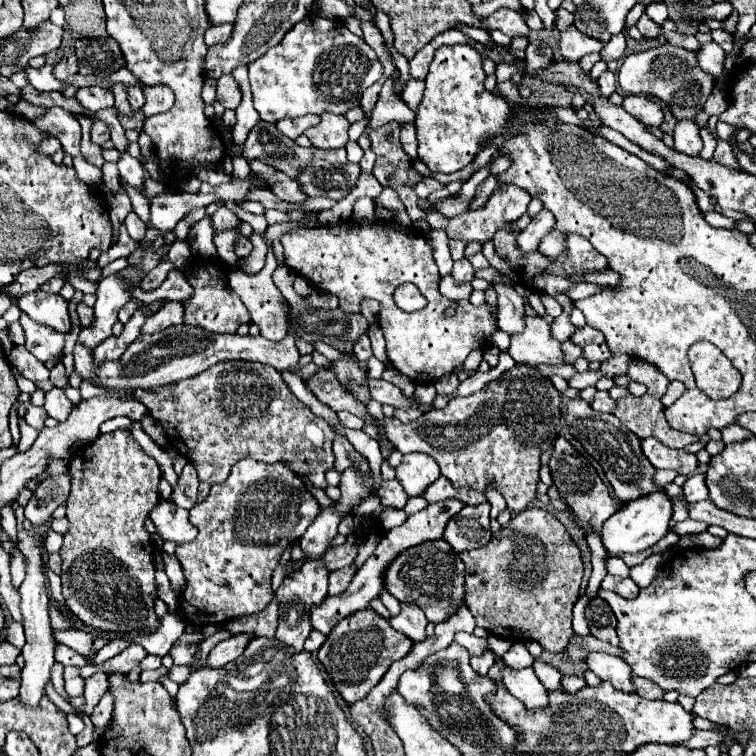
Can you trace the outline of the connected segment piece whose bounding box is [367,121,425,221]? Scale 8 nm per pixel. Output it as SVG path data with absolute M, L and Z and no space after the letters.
M391 121L375 131L369 131L369 137L371 137L371 149L373 153L377 155L375 159L375 167L373 167L373 175L377 177L377 181L383 185L383 187L391 187L399 193L399 199L403 201L403 205L407 207L407 213L411 217L411 221L423 221L425 219L425 213L419 209L417 205L417 195L415 195L415 189L413 185L421 181L421 173L417 173L409 161L409 157L405 155L405 151L401 149L401 141L399 141L399 123L397 121Z

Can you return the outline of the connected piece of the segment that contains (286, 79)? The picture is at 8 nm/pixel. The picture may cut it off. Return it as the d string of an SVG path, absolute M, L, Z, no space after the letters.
M315 13L289 31L283 41L249 65L253 107L261 119L299 117L327 109L359 107L361 95L383 75L375 51L341 21L323 19Z

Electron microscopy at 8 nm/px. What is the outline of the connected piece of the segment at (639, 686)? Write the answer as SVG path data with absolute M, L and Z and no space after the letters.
M631 675L631 681L635 685L635 693L643 699L661 699L663 697L663 691L661 687L657 687L653 681L645 681L643 677L637 677L637 675Z

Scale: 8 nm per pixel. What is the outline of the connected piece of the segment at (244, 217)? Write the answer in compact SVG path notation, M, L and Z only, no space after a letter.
M230 201L226 202L225 206L230 210L232 210L243 222L249 223L252 226L254 232L258 234L263 234L267 229L267 227L269 226L265 217L262 215L255 215L250 212L246 212L241 208L241 206L233 202L230 203Z

